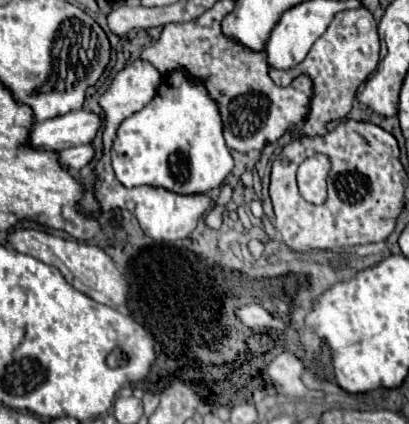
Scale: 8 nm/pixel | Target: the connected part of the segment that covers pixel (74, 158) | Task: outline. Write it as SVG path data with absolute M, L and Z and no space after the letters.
M82 144L82 146L74 146L74 148L66 148L64 152L60 152L60 162L68 168L72 168L74 172L78 172L82 166L86 166L88 162L92 162L94 158L94 144Z

